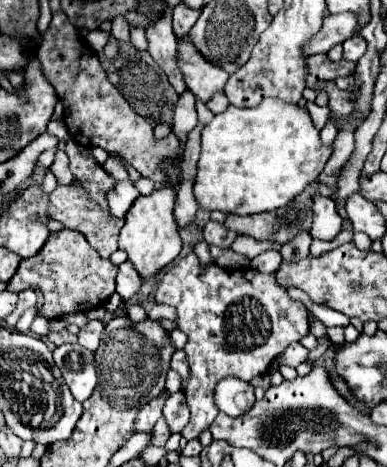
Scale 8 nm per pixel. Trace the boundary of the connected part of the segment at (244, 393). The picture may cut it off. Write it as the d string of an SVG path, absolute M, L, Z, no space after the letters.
M223 378L223 382L219 382L215 390L215 404L219 406L221 412L233 418L243 416L255 404L253 386L243 380Z

